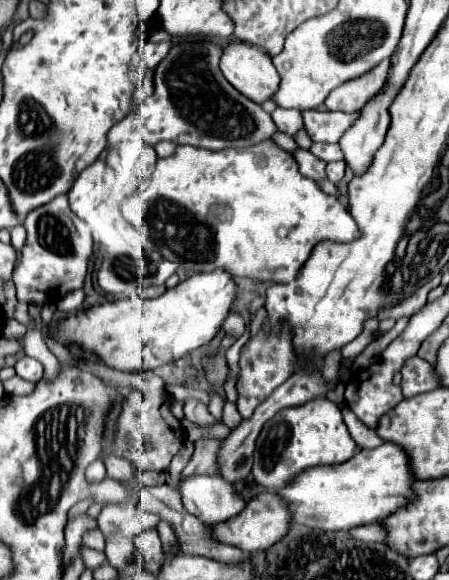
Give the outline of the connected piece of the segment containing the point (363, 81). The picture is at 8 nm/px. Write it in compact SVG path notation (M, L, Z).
M385 59L369 73L339 85L325 99L325 107L329 111L345 111L345 113L359 111L377 91L383 89L383 85L387 83L389 67L391 67L391 61Z

